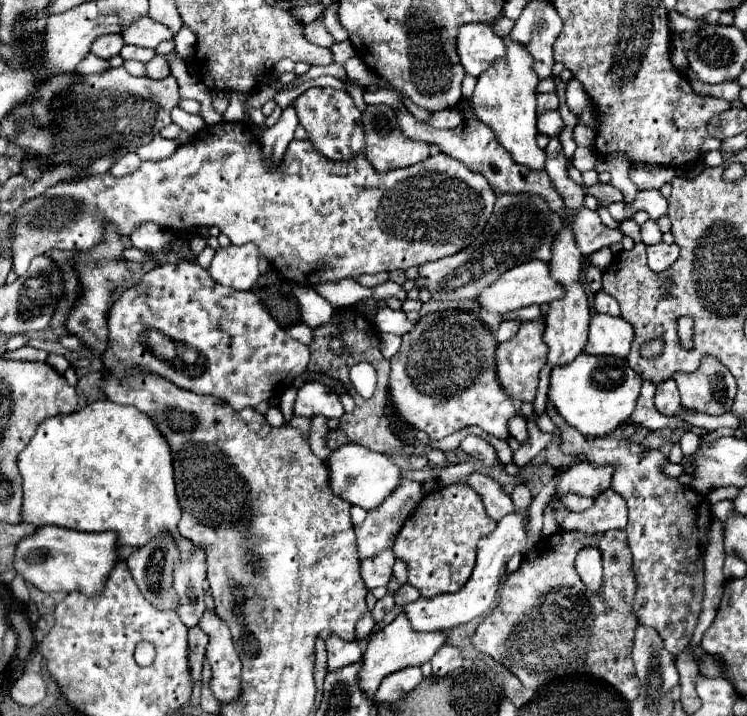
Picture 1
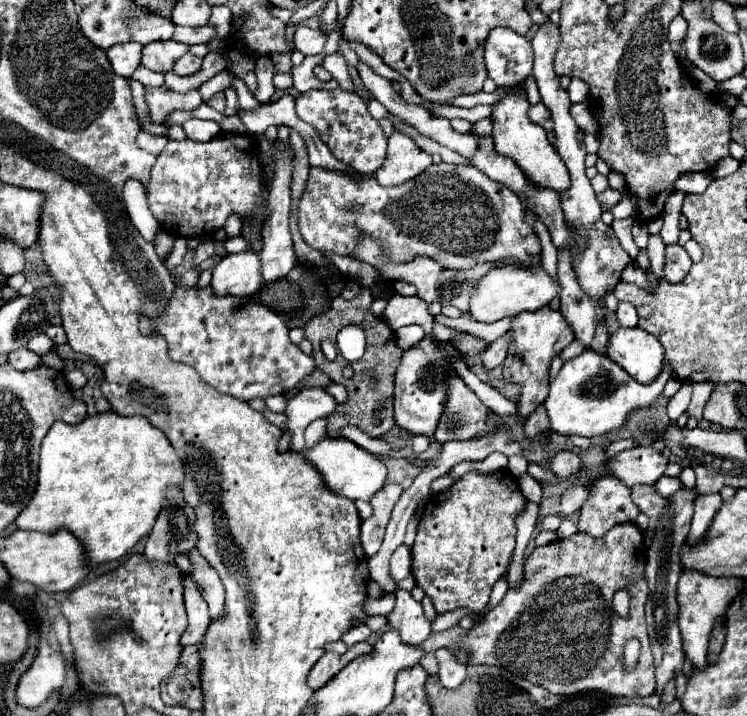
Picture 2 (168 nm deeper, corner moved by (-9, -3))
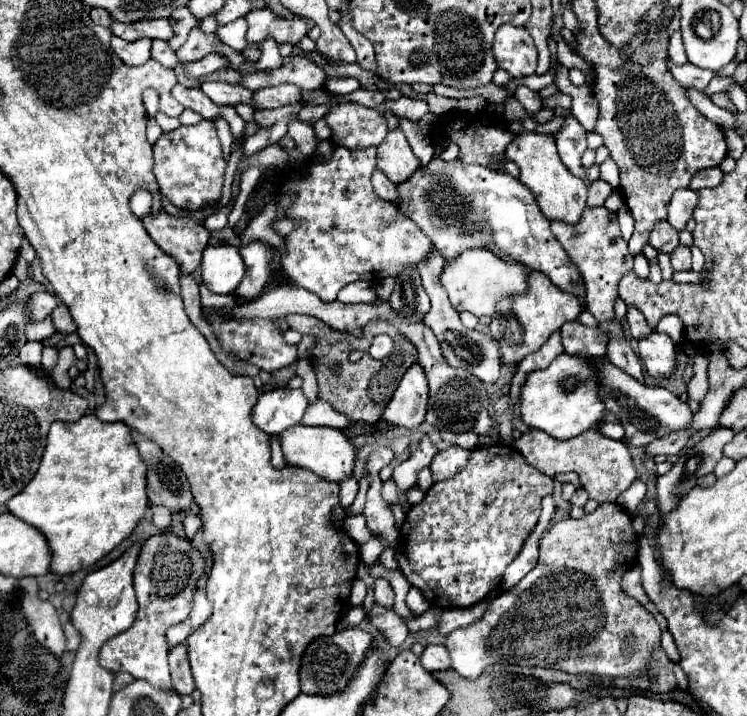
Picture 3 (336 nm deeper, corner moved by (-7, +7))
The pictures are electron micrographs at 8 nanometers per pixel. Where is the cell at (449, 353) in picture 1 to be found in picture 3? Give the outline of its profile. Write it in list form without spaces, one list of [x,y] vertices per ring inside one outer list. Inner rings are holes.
[[[412,364],[412,368],[408,368],[408,372],[402,376],[400,386],[396,388],[382,418],[394,426],[418,428],[424,422],[426,408],[428,408],[428,380],[420,364]]]

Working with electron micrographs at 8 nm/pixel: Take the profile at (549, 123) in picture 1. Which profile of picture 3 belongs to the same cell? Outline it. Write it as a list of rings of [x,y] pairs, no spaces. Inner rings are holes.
[[[520,86],[520,88],[516,88],[514,96],[520,100],[520,104],[524,106],[524,110],[526,110],[528,114],[536,114],[536,112],[542,110],[542,98],[538,96],[538,92],[530,90],[528,86]]]

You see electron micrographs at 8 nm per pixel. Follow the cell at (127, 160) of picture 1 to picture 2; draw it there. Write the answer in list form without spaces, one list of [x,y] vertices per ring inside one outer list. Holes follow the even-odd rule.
[[[126,182],[123,188],[124,204],[132,220],[132,224],[136,226],[136,230],[148,240],[152,242],[156,232],[158,232],[158,222],[154,218],[154,214],[150,212],[148,208],[148,202],[146,202],[146,194],[142,190],[142,184],[140,182]]]

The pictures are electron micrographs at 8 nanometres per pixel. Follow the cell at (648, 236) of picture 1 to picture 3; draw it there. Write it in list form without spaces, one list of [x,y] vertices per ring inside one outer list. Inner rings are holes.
[[[682,188],[680,192],[674,192],[670,208],[668,208],[668,218],[666,218],[672,228],[676,230],[686,228],[686,222],[692,216],[692,210],[696,206],[696,200],[698,200],[698,194],[694,190]]]

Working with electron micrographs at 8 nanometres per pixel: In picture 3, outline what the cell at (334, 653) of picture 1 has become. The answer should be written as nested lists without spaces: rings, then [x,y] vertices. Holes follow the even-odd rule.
[[[350,628],[346,632],[336,632],[334,636],[320,636],[312,640],[312,644],[306,648],[306,654],[302,656],[302,668],[300,668],[300,680],[302,680],[302,692],[306,694],[334,694],[342,690],[348,680],[354,676],[358,664],[362,662],[366,650],[372,644],[372,634]]]

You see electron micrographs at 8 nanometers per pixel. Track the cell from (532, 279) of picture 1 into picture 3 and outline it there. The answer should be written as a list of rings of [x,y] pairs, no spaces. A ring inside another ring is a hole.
[[[468,250],[458,256],[452,264],[446,264],[440,276],[444,284],[450,304],[462,312],[472,312],[474,316],[492,316],[496,312],[496,304],[502,298],[524,294],[528,290],[528,268],[520,262],[506,262],[488,250]]]

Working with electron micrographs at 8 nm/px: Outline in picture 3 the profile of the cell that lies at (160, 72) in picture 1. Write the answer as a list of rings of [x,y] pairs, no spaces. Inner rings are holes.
[[[194,28],[190,32],[188,40],[180,46],[180,50],[176,54],[178,54],[180,62],[196,62],[196,60],[202,60],[206,54],[213,52],[221,53],[221,55],[225,56],[234,70],[238,70],[246,62],[242,52],[238,52],[238,50],[234,50],[220,42],[216,34],[202,34],[198,28]]]

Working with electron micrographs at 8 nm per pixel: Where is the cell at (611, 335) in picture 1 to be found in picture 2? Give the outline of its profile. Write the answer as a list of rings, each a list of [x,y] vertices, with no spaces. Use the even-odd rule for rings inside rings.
[[[620,328],[614,332],[610,338],[608,356],[642,384],[652,384],[660,376],[664,364],[664,348],[660,340],[640,328]]]

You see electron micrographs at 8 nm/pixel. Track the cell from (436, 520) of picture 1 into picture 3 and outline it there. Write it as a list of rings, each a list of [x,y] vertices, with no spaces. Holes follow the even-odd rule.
[[[490,446],[490,448],[480,448],[480,450],[474,450],[470,460],[468,460],[468,466],[458,472],[454,478],[450,480],[444,480],[444,482],[436,482],[424,496],[424,500],[416,506],[410,508],[410,512],[406,514],[406,520],[400,528],[400,538],[398,538],[398,544],[396,544],[396,560],[398,560],[398,568],[400,572],[408,578],[408,582],[418,588],[424,598],[428,600],[428,604],[432,608],[442,608],[442,610],[448,610],[448,608],[466,608],[466,606],[474,606],[478,604],[480,600],[486,598],[488,592],[492,592],[494,588],[500,586],[502,582],[502,576],[504,576],[504,570],[506,566],[514,560],[514,556],[520,552],[520,546],[522,542],[528,538],[528,534],[532,532],[532,528],[536,526],[538,522],[538,516],[540,516],[540,500],[552,492],[552,484],[554,480],[550,476],[544,476],[542,472],[538,472],[536,468],[532,468],[524,456],[520,456],[520,452],[516,452],[514,448],[510,446]]]

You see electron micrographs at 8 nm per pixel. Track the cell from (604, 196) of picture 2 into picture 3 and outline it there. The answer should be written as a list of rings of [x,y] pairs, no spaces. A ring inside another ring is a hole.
[[[594,180],[588,188],[588,206],[602,206],[606,198],[612,194],[612,186],[604,180]]]

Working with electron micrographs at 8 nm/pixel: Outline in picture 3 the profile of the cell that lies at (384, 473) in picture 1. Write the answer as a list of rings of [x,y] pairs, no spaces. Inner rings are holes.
[[[298,424],[298,426],[290,428],[290,430],[286,430],[284,434],[280,434],[280,442],[282,442],[284,460],[288,464],[312,470],[314,474],[318,474],[320,478],[324,478],[328,482],[340,484],[344,480],[350,480],[352,474],[354,474],[358,448],[350,444],[350,440],[344,436],[342,430],[336,430],[336,428],[312,428],[312,426]]]

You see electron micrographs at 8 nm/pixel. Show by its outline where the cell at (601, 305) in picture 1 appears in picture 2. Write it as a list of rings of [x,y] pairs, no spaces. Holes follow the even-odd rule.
[[[620,302],[620,304],[618,304],[616,316],[618,316],[618,322],[620,322],[622,326],[626,326],[626,328],[636,328],[636,324],[638,324],[636,308],[634,308],[632,304],[628,304],[628,302]]]

